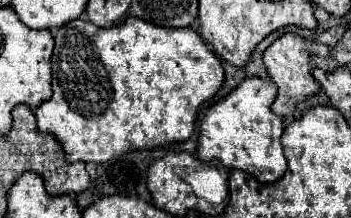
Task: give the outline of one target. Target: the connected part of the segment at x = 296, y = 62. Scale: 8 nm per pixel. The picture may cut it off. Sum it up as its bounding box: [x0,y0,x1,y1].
[264,33,320,117]

